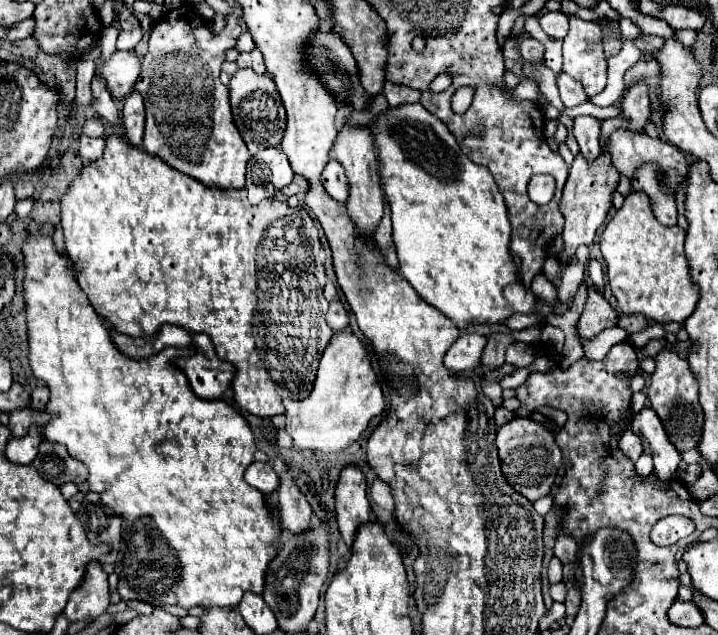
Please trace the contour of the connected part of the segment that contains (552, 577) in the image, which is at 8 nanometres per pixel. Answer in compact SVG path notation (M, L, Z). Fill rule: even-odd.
M556 556L548 564L548 580L550 580L550 584L562 582L562 562Z

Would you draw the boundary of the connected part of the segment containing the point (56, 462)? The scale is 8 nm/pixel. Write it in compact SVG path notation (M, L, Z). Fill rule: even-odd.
M42 440L40 444L40 452L34 458L32 466L38 470L38 474L56 484L62 486L66 482L74 482L74 484L84 484L86 482L86 468L80 460L74 460L64 446L60 444L50 444L46 440Z

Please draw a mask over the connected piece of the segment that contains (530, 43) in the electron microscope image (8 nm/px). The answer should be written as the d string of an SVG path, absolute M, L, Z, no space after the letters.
M524 38L520 42L520 54L526 62L540 62L544 54L544 46L534 38Z

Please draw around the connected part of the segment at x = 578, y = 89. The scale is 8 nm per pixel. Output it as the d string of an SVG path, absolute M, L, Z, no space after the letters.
M560 73L556 84L558 84L560 98L562 98L562 102L564 102L566 108L574 108L574 106L578 106L578 104L582 104L582 102L588 100L588 96L582 90L582 84L568 74Z

